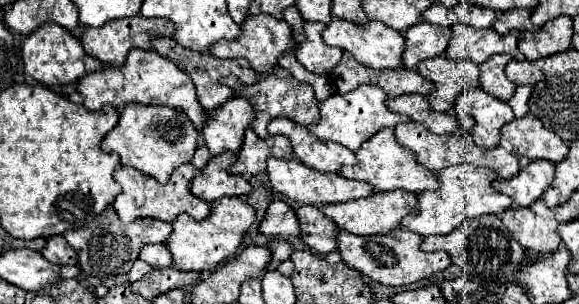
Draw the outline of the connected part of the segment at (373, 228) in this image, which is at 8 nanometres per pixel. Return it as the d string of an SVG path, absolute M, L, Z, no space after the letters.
M395 190L395 192L375 192L367 198L361 200L349 200L349 202L341 202L341 204L325 204L319 210L331 218L341 230L347 230L355 236L371 236L371 234L387 234L395 228L399 228L399 222L403 216L407 216L411 210L415 210L415 194L413 192L403 192L403 190Z

